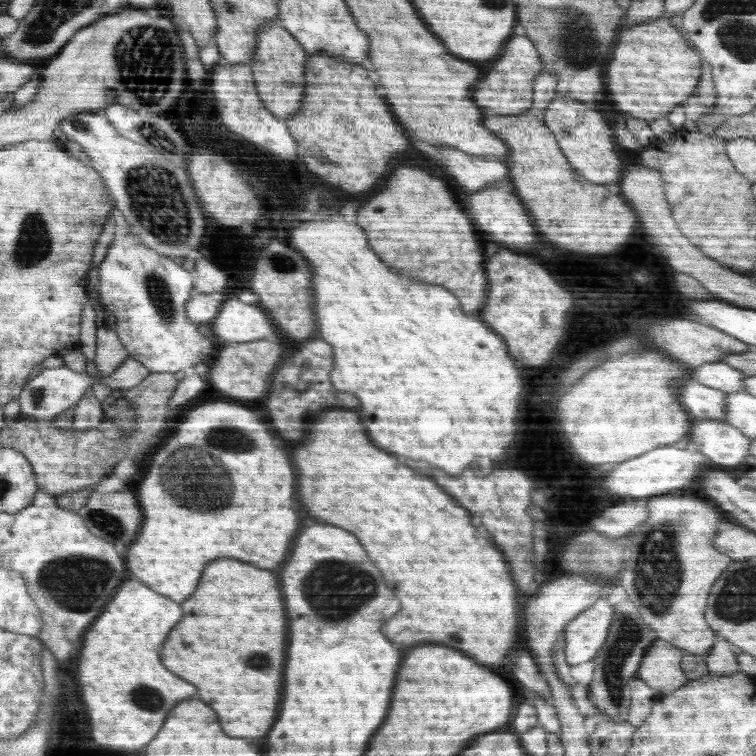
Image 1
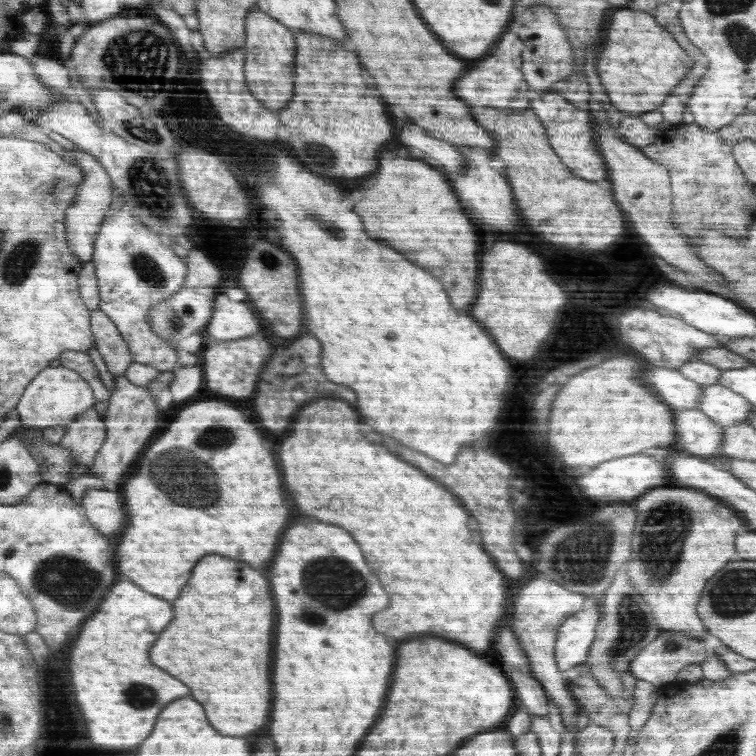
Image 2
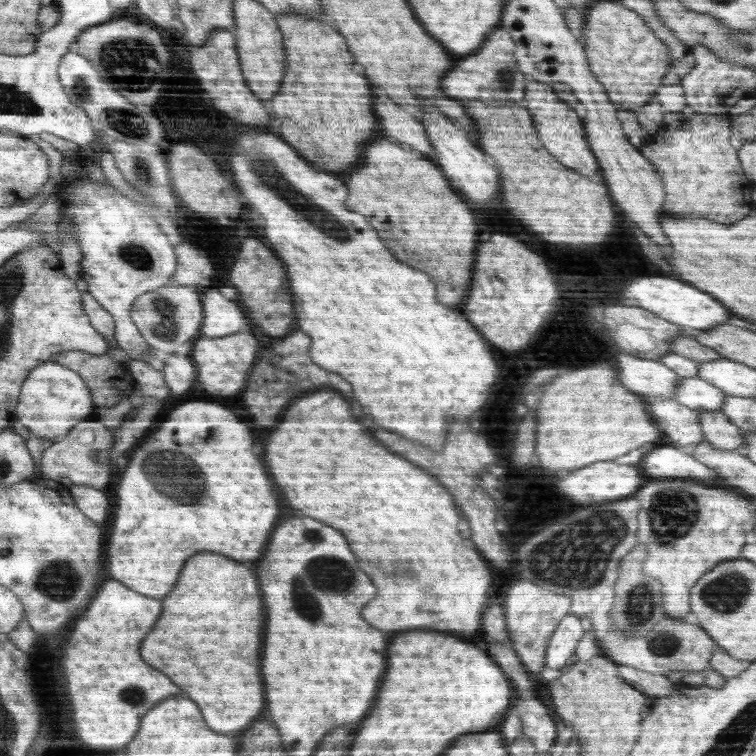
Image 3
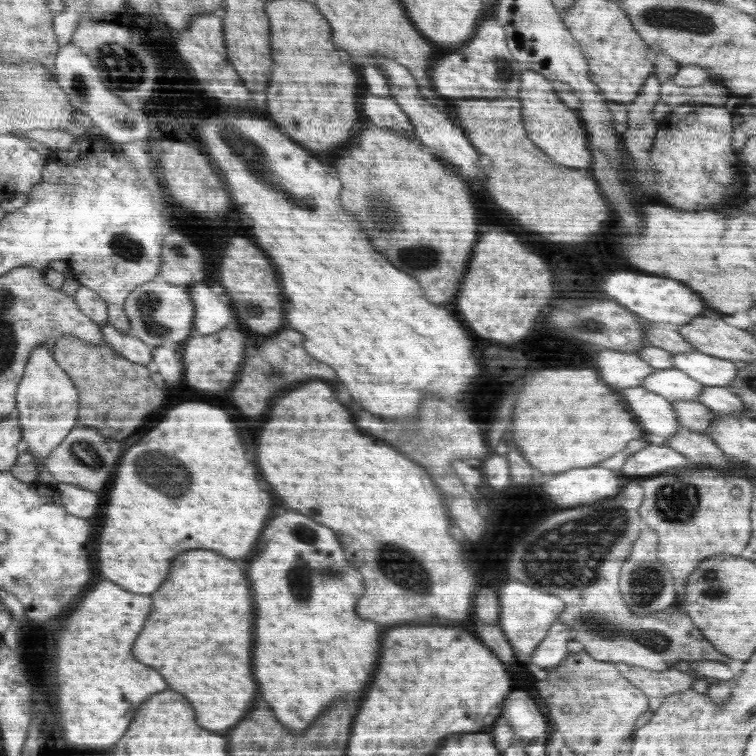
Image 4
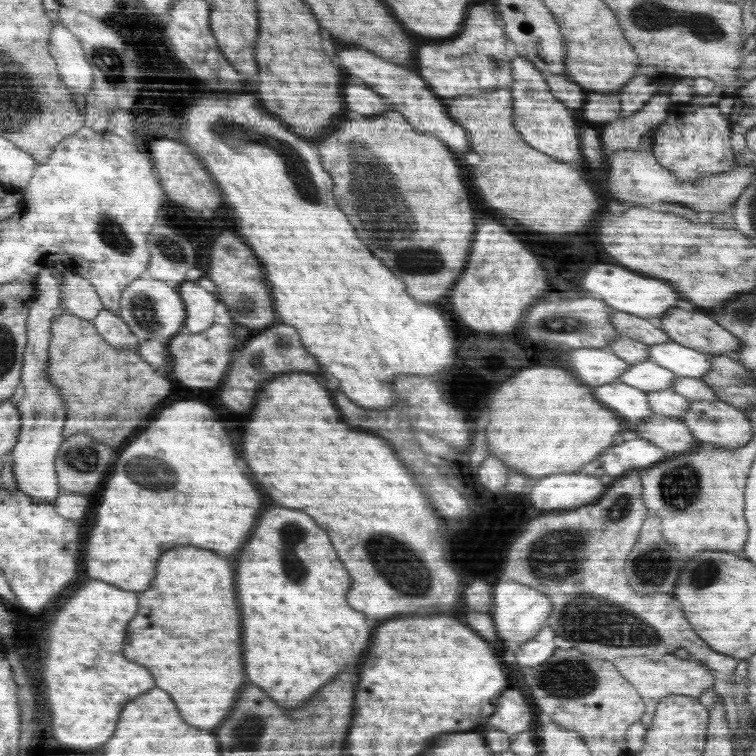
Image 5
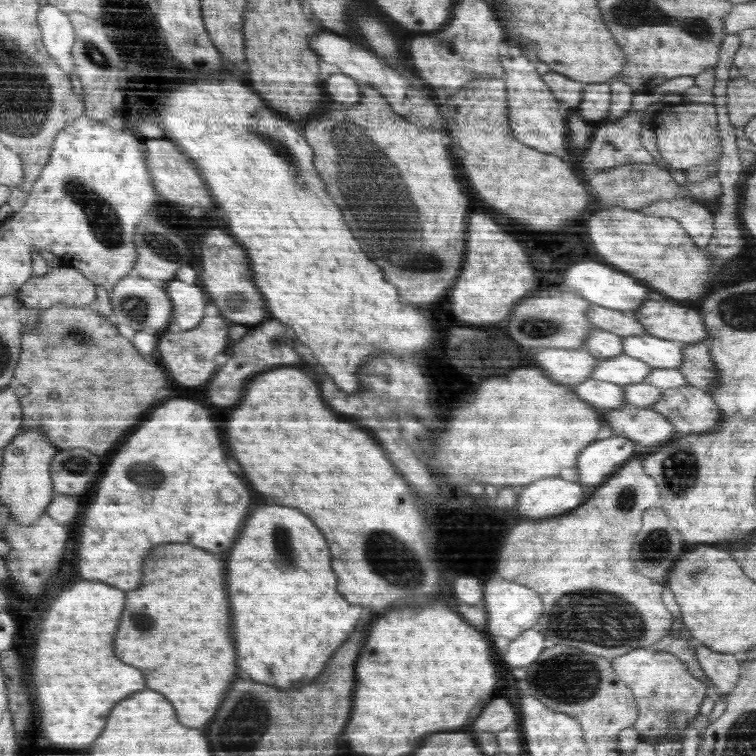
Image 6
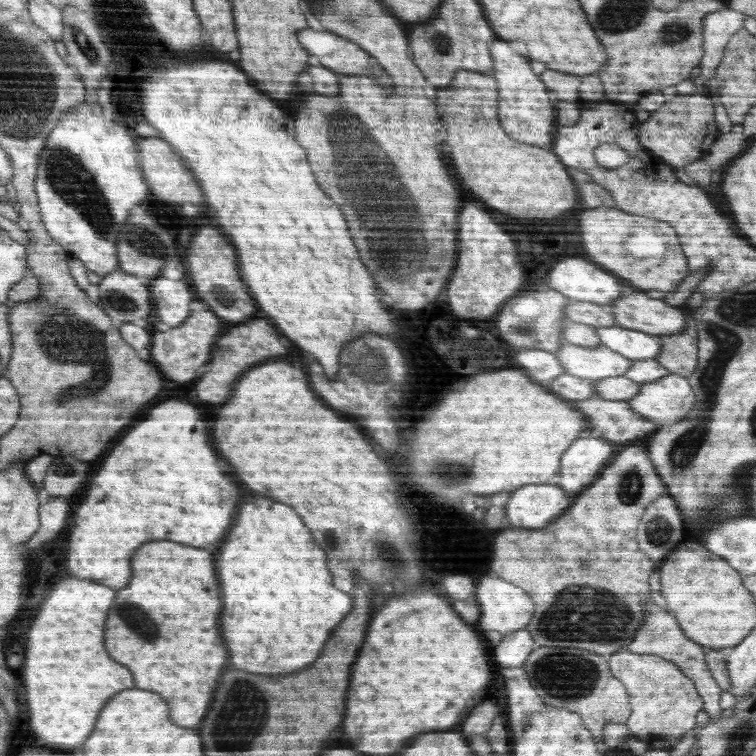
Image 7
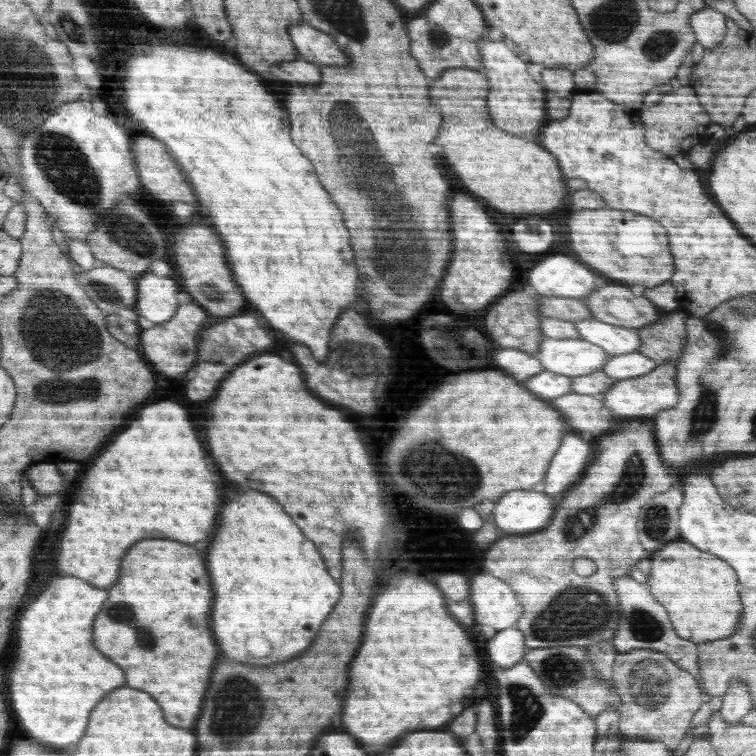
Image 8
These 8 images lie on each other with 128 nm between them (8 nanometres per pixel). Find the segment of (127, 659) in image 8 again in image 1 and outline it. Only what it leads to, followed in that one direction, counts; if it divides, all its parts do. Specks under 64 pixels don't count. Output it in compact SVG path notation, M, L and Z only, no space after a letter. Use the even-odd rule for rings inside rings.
M220 558L208 566L196 594L182 606L186 606L186 618L164 642L162 664L198 686L202 702L210 702L218 710L226 734L234 734L234 738L264 736L278 714L288 634L276 574L240 560Z

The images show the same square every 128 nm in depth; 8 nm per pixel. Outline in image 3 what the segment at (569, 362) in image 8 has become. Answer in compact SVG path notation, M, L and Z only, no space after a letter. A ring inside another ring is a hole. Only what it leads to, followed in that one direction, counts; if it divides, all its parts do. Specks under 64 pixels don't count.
M680 377L675 388L675 398L692 410L721 412L726 392L698 377Z

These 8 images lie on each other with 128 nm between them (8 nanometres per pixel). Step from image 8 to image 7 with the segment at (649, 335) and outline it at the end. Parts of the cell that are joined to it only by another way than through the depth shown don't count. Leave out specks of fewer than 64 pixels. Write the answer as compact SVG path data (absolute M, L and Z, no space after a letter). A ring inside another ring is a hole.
M691 310L685 318L685 329L677 335L658 335L661 351L659 362L670 373L687 376L696 368L698 356L698 337L696 323Z

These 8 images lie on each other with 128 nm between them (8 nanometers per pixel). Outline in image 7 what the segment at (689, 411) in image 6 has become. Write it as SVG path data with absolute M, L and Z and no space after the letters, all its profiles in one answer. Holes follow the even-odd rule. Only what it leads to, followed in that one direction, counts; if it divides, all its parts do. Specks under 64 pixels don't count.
M666 373L654 382L641 383L638 394L627 400L628 406L648 420L660 425L681 421L693 407L696 394L687 378Z

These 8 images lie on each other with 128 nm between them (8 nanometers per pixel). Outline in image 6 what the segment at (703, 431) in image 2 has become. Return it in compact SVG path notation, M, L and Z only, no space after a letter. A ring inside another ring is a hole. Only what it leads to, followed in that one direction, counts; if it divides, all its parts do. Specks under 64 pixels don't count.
M586 379L572 386L577 397L596 408L615 409L627 402L623 397L623 385Z

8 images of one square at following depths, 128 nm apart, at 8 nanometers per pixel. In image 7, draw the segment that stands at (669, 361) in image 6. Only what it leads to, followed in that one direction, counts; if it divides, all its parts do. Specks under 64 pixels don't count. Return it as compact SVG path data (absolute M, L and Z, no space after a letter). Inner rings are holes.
M616 325L595 327L602 345L630 360L657 359L661 344L656 335L628 330Z

